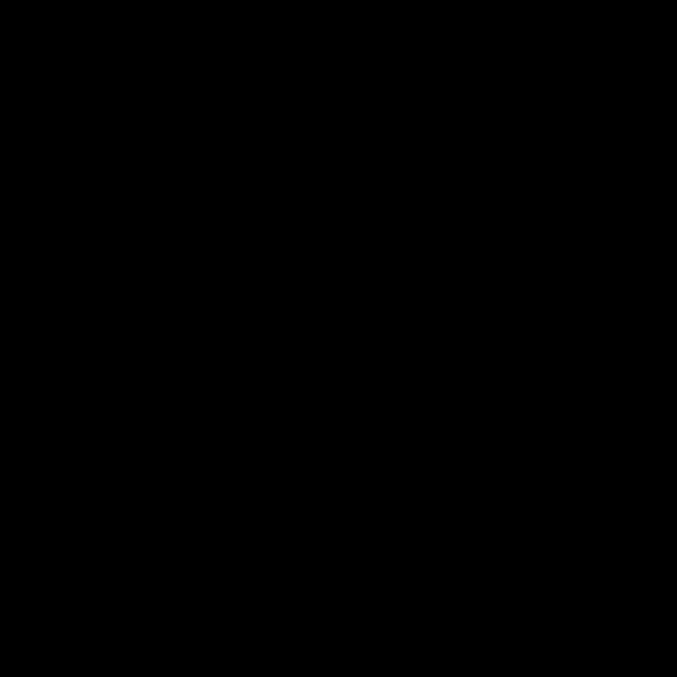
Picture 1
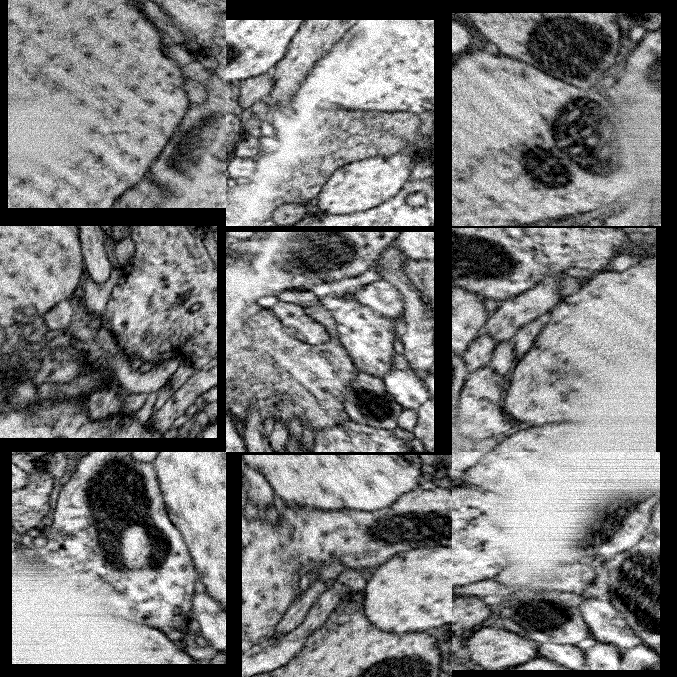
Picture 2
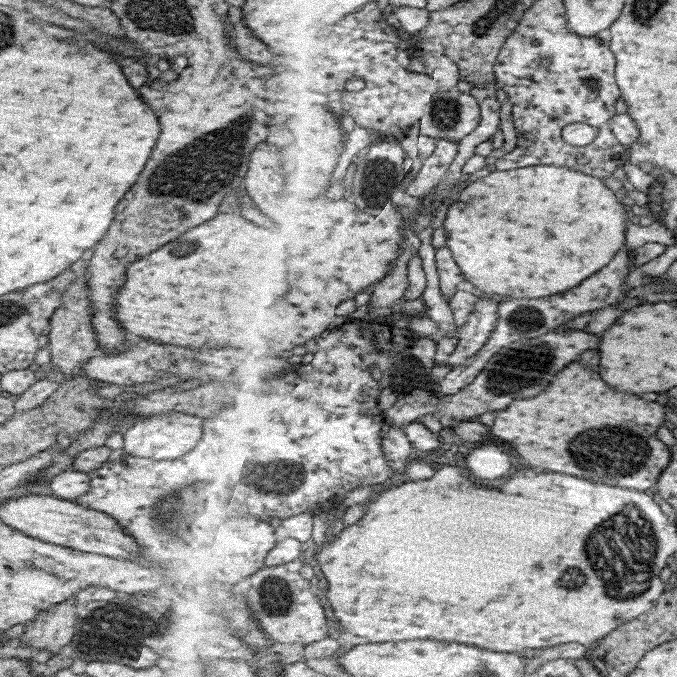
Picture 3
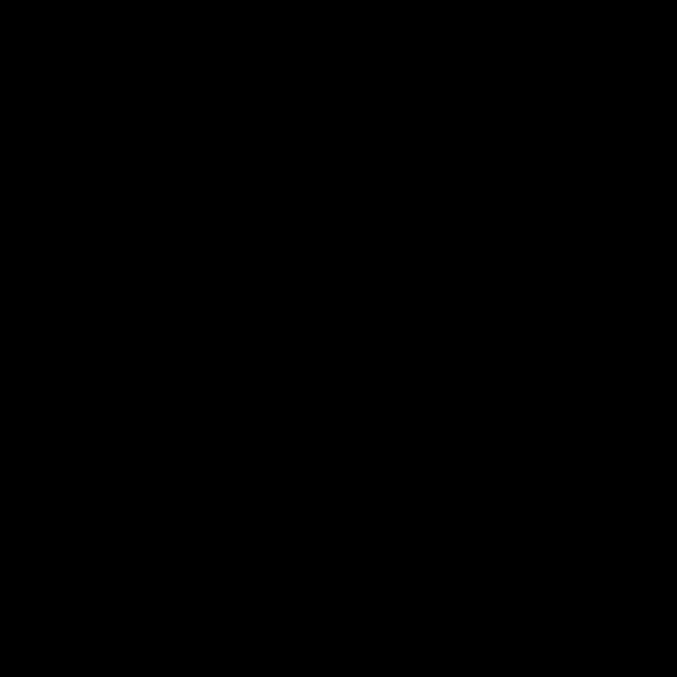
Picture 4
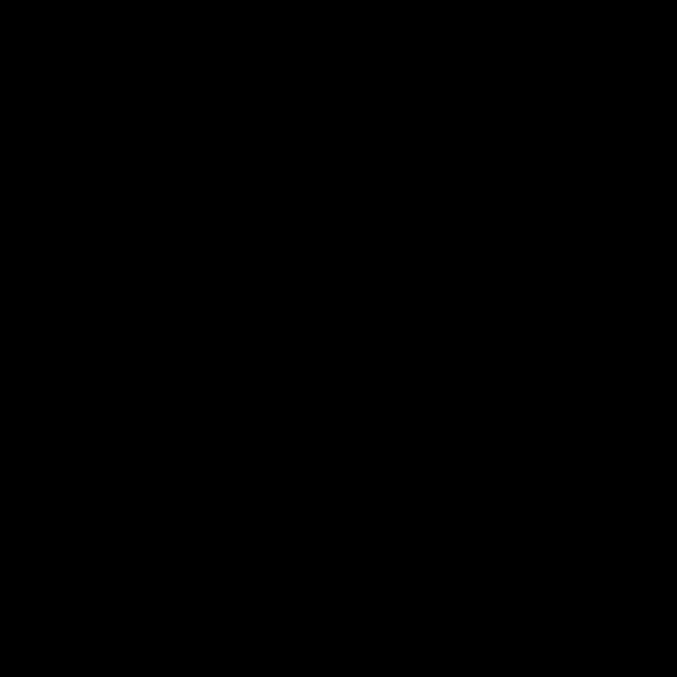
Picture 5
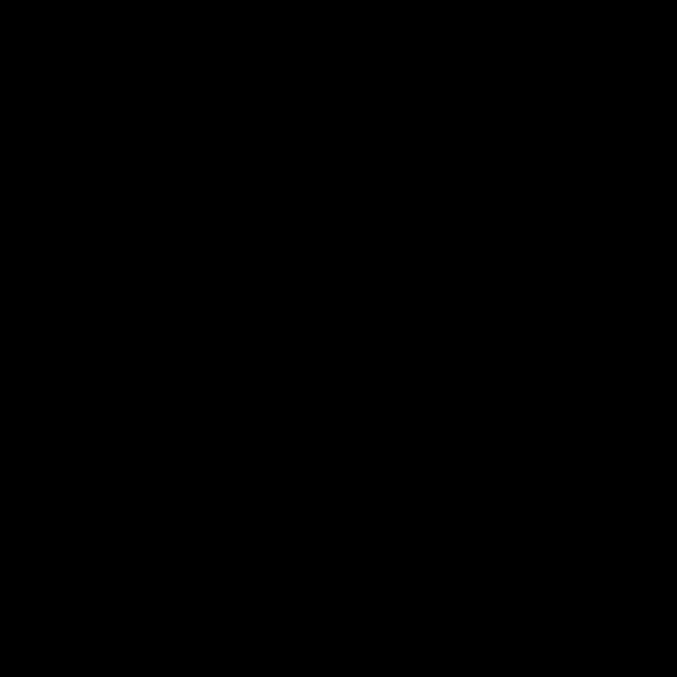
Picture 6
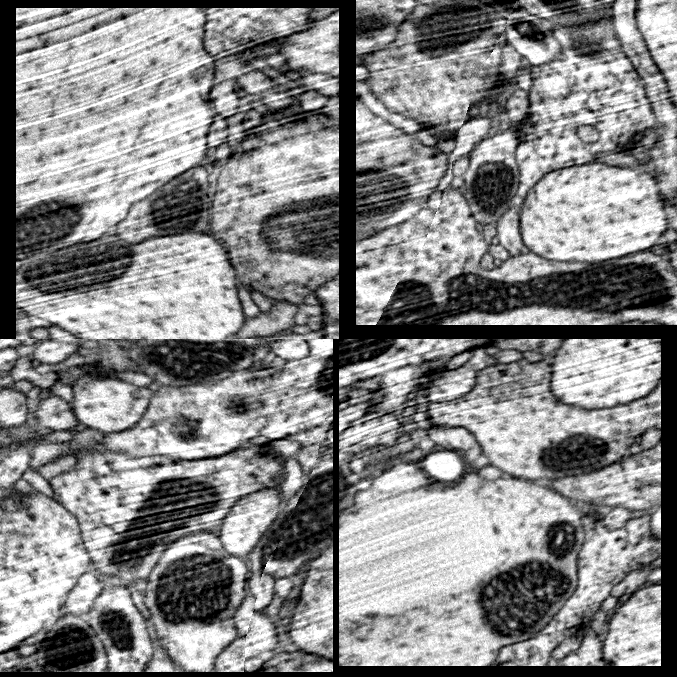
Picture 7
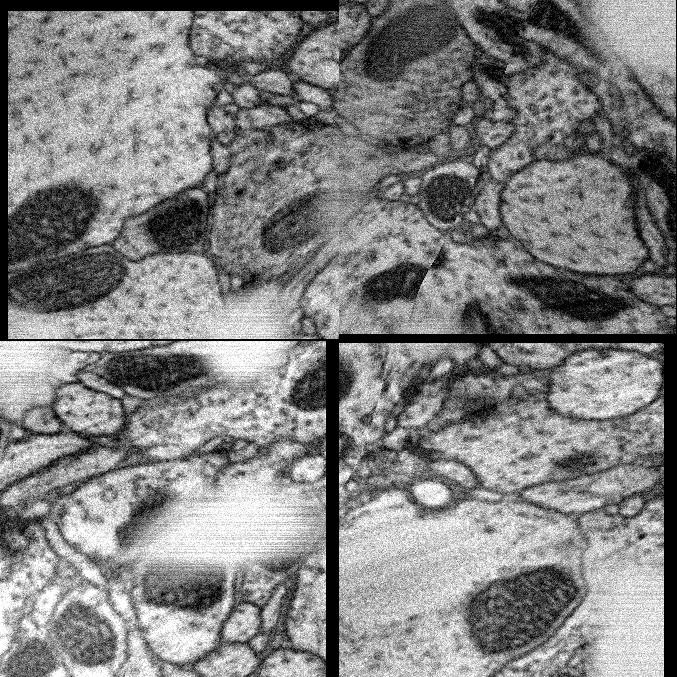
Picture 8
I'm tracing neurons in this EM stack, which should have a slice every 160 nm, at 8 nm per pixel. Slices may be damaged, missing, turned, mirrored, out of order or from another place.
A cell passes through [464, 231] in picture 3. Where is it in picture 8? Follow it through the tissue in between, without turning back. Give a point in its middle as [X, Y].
[585, 219]

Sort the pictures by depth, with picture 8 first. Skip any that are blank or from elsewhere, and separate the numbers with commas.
8, 7, 2, 3

